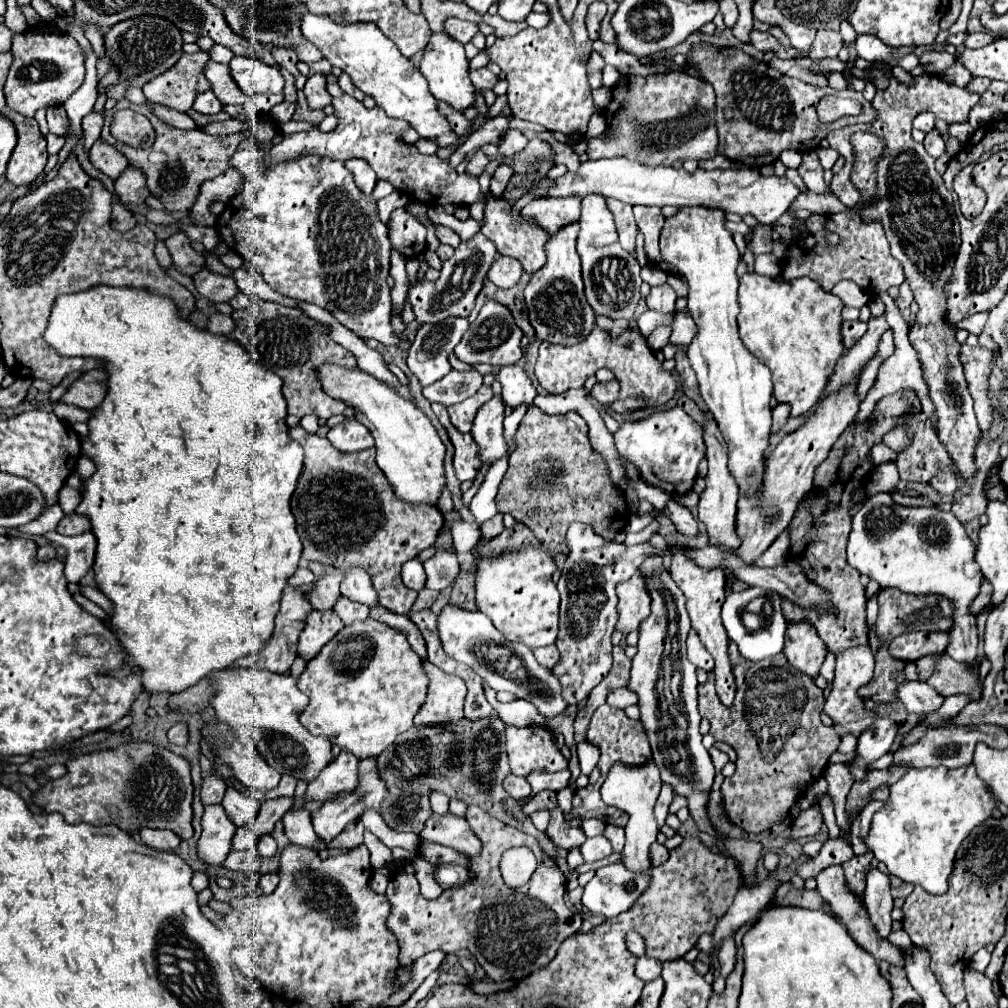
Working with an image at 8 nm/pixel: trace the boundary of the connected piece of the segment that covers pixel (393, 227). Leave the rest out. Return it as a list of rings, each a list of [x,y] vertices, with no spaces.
[[[404,208],[392,212],[390,218],[390,242],[406,258],[418,258],[426,250],[426,228]]]

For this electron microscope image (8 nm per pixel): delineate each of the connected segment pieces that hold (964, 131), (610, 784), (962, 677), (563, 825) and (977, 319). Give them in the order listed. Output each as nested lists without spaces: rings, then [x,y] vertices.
[[[964,122],[964,124],[952,124],[950,126],[950,136],[956,136],[960,142],[966,142],[972,136],[972,132],[974,132],[974,128],[968,122]]]
[[[648,760],[648,764],[644,764],[644,768],[628,768],[626,764],[614,764],[608,772],[608,778],[604,780],[602,788],[600,788],[600,796],[602,800],[606,800],[606,804],[612,804],[624,812],[630,814],[630,822],[626,824],[626,846],[622,850],[622,858],[620,862],[632,870],[632,872],[644,872],[650,874],[652,862],[650,862],[650,844],[656,842],[656,834],[658,834],[658,826],[652,814],[654,802],[660,794],[660,770],[656,768],[654,760]]]
[[[946,652],[940,656],[934,656],[936,660],[936,670],[928,678],[928,684],[936,688],[942,696],[950,694],[970,694],[972,700],[980,698],[980,688],[978,688],[978,672],[970,672],[966,664],[958,664],[952,660]]]
[[[552,808],[550,816],[552,818],[550,818],[550,826],[546,828],[546,834],[558,848],[570,850],[570,848],[580,848],[584,844],[586,834],[582,832],[582,828],[572,828],[558,808]]]
[[[976,314],[976,316],[970,316],[968,320],[962,320],[960,324],[956,324],[956,328],[968,330],[970,334],[980,334],[984,322],[986,322],[986,314]]]

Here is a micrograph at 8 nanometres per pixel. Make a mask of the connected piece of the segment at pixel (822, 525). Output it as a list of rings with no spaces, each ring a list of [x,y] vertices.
[[[900,390],[892,396],[884,396],[882,400],[876,402],[874,412],[870,414],[870,418],[876,424],[868,424],[862,422],[858,426],[848,426],[844,430],[844,434],[836,440],[830,456],[822,462],[822,466],[816,470],[814,476],[814,486],[812,492],[826,492],[828,496],[828,506],[826,512],[818,518],[810,516],[808,510],[798,508],[794,522],[790,522],[792,532],[790,532],[790,558],[794,558],[806,572],[808,580],[816,582],[818,586],[824,586],[830,590],[832,594],[832,602],[834,608],[838,612],[838,616],[832,614],[818,614],[818,612],[808,612],[802,610],[798,606],[794,606],[792,602],[782,602],[782,610],[786,620],[790,622],[802,622],[808,620],[816,630],[818,636],[826,642],[830,652],[840,652],[844,648],[852,648],[852,646],[860,646],[860,644],[868,644],[868,624],[866,624],[866,592],[864,586],[860,584],[860,572],[856,568],[852,568],[846,560],[846,542],[848,542],[848,534],[850,534],[850,508],[852,508],[852,492],[854,488],[860,488],[864,484],[864,480],[870,476],[870,448],[874,444],[878,444],[882,440],[882,434],[888,432],[890,428],[894,428],[900,418],[908,412],[920,410],[920,402],[914,394],[914,390]]]

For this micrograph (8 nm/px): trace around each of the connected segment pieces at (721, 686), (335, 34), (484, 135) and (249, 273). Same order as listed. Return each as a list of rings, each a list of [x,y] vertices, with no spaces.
[[[674,544],[676,552],[672,552],[672,566],[670,566],[670,574],[672,580],[680,586],[680,590],[686,596],[686,610],[688,616],[692,620],[692,628],[698,632],[702,644],[706,646],[706,650],[712,654],[712,658],[716,660],[714,666],[714,674],[716,674],[716,692],[722,700],[724,706],[730,706],[734,700],[734,692],[736,692],[736,684],[734,684],[734,676],[730,670],[730,660],[728,660],[728,636],[724,632],[722,620],[720,620],[720,608],[724,602],[724,572],[720,572],[720,568],[714,570],[704,570],[698,564],[692,564],[692,560],[688,560],[688,554],[684,554],[684,548],[680,548],[680,544]]]
[[[312,12],[300,14],[300,30],[306,40],[310,40],[332,66],[342,68],[352,82],[368,96],[374,96],[376,104],[384,108],[390,118],[406,120],[422,138],[436,140],[438,146],[450,146],[458,142],[456,132],[448,120],[436,110],[436,100],[428,90],[424,76],[418,68],[400,54],[396,44],[388,40],[380,28],[360,22],[360,24],[336,24],[330,16],[320,16]]]
[[[498,114],[496,118],[488,120],[482,128],[478,128],[478,130],[450,156],[449,162],[452,164],[452,168],[455,169],[466,156],[474,154],[478,146],[482,146],[482,144],[486,144],[486,142],[488,142],[488,144],[494,144],[494,142],[496,142],[496,136],[498,136],[504,128],[508,128],[510,120],[512,120],[512,116]]]
[[[238,268],[238,270],[232,272],[232,276],[236,278],[236,284],[238,284],[240,292],[244,292],[250,300],[254,300],[254,298],[262,298],[262,300],[280,302],[280,304],[284,304],[284,306],[296,306],[294,300],[290,300],[290,298],[286,298],[286,296],[282,296],[282,294],[270,290],[270,288],[264,284],[262,276],[258,276],[254,270]]]

